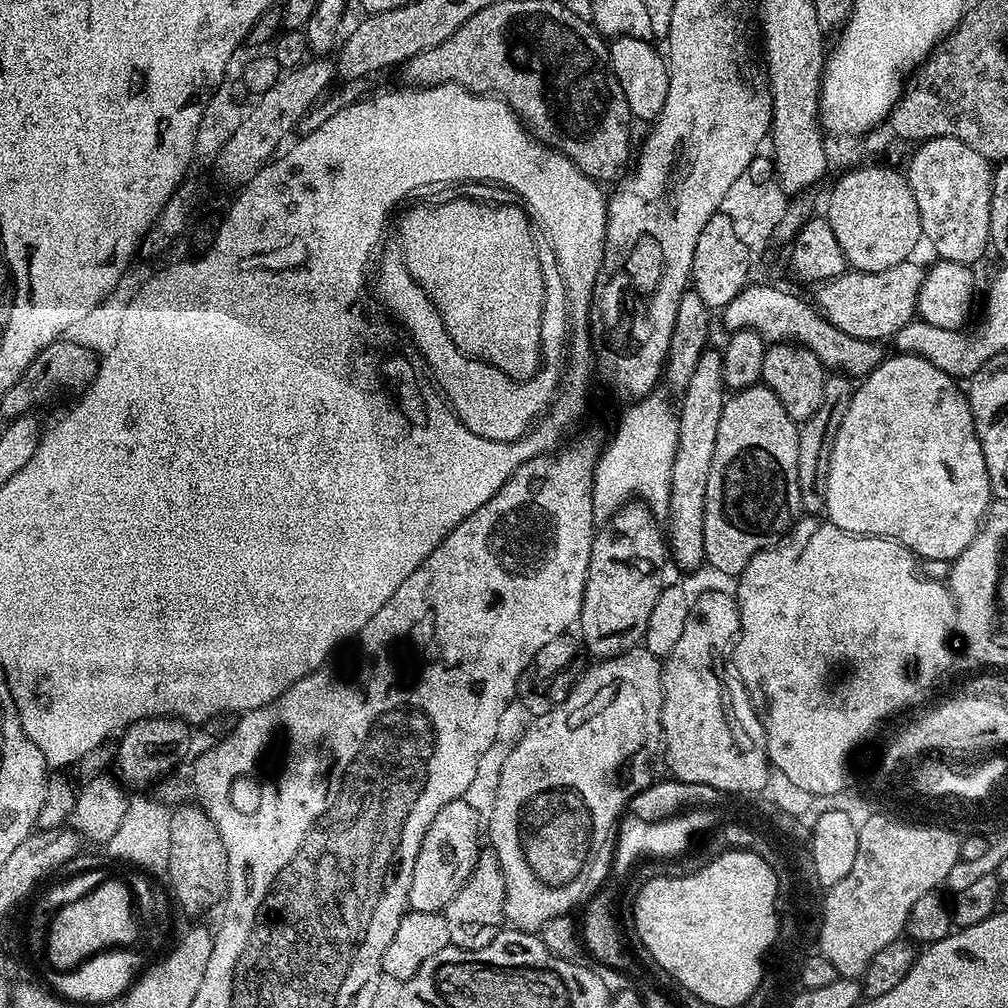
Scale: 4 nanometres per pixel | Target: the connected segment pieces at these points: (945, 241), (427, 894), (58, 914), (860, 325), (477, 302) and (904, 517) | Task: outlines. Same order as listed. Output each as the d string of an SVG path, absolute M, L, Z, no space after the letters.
M943 136L942 138L930 139L923 141L917 148L919 149L913 154L908 168L906 167L906 175L908 184L912 188L915 202L918 203L921 235L927 243L929 241L932 244L937 252L935 255L939 259L969 266L975 265L975 260L982 259L984 251L989 251L990 248L990 198L992 197L993 165L986 158L982 158L982 154L978 154L978 150L970 150L970 146L966 146L966 142L958 142L958 138Z
M461 798L454 802L446 802L438 814L434 814L434 822L430 822L430 830L426 830L426 838L422 838L422 846L418 846L418 859L414 861L414 878L410 878L410 894L408 906L414 912L439 912L462 890L462 886L470 878L476 860L480 857L482 845L482 816L476 813L472 804Z
M107 878L76 902L62 906L51 917L46 928L46 960L56 960L56 964L73 964L84 956L84 952L100 948L100 944L116 944L116 940L138 936L136 922L138 924L132 889L123 879Z
M909 258L898 266L890 266L890 270L882 270L881 272L849 270L843 276L833 280L825 280L817 287L820 289L816 292L816 300L814 299L815 307L829 323L854 338L884 342L887 336L888 339L895 337L896 332L902 330L902 326L906 326L917 315L916 296L920 293L925 269L919 268L914 261L915 259Z
M457 198L445 204L433 204L431 208L408 208L405 216L398 220L398 235L404 252L406 270L426 290L426 294L434 302L438 314L442 314L443 331L454 342L459 352L471 356L494 367L499 375L509 376L512 380L525 382L532 379L542 368L542 353L540 351L540 335L542 334L542 310L544 309L544 279L542 266L538 262L537 237L532 237L530 219L522 211L511 210L511 203L504 202L501 208L491 208L488 204L480 204L479 199L465 200Z
M892 354L892 357L881 359L880 365L855 385L852 401L846 410L846 418L842 418L842 426L838 430L838 438L834 438L834 454L830 454L830 478L826 482L826 516L834 526L844 532L853 532L856 536L886 536L895 538L900 544L905 544L917 557L925 556L928 560L945 560L951 562L960 557L977 534L988 515L988 509L994 497L990 478L986 470L986 458L982 454L980 439L974 426L972 411L968 405L968 397L963 387L959 388L957 381L947 376L938 366L921 356L907 354Z

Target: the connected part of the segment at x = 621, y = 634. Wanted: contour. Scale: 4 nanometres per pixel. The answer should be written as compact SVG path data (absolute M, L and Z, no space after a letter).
M625 506L625 507L621 508L620 511L617 512L616 515L612 518L612 520L610 520L603 527L605 529L601 533L599 531L595 535L595 538L592 541L592 553L590 554L590 566L588 567L588 577L586 578L586 586L584 587L584 601L582 602L582 606L580 607L580 618L578 621L578 629L580 628L581 634L584 635L584 640L582 639L582 644L583 644L583 647L586 649L587 655L589 652L590 655L596 656L596 657L592 657L592 658L595 658L597 661L608 660L609 658L611 658L611 656L620 656L621 654L623 654L623 652L629 652L631 650L631 648L637 647L637 645L639 645L641 643L641 641L643 641L644 635L646 634L646 622L650 622L650 610L654 610L654 602L658 602L658 594L660 593L660 589L662 587L662 581L660 581L659 578L656 577L655 574L652 572L660 572L664 568L664 556L665 556L665 560L666 560L665 537L664 537L664 540L662 537L660 537L660 530L656 526L656 522L654 520L656 518L653 516L653 513L651 511L649 511L649 509L647 507L644 507L644 506L639 506L640 508L632 508L632 507L633 506Z

